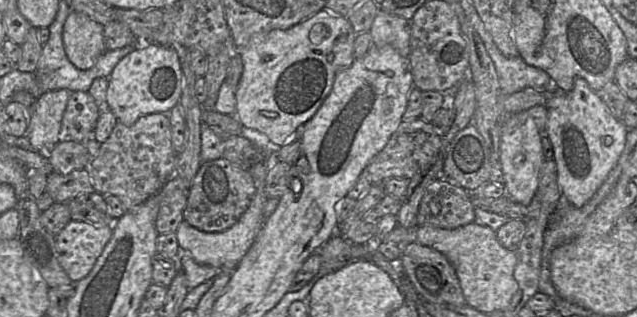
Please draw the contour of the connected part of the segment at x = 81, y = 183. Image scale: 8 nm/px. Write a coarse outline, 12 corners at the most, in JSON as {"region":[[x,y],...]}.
{"region":[[85,169],[52,172],[46,192],[54,202],[69,202],[94,192]]}

